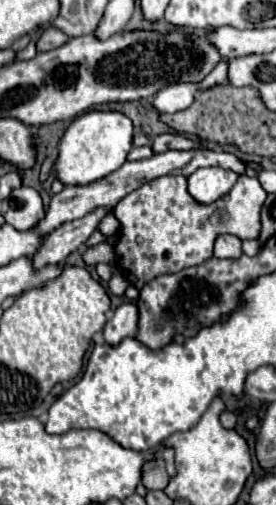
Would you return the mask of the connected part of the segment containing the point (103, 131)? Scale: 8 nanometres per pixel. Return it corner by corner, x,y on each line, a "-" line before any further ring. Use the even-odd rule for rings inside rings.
88,111
76,117
60,139
54,163
56,177
62,185
88,185
120,169
130,149
132,121
126,115
118,111

